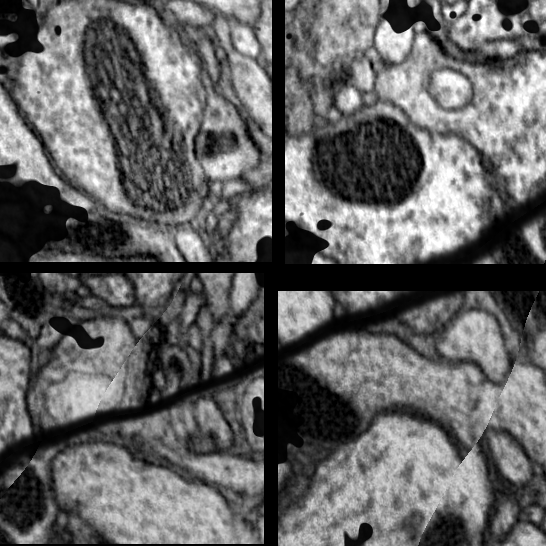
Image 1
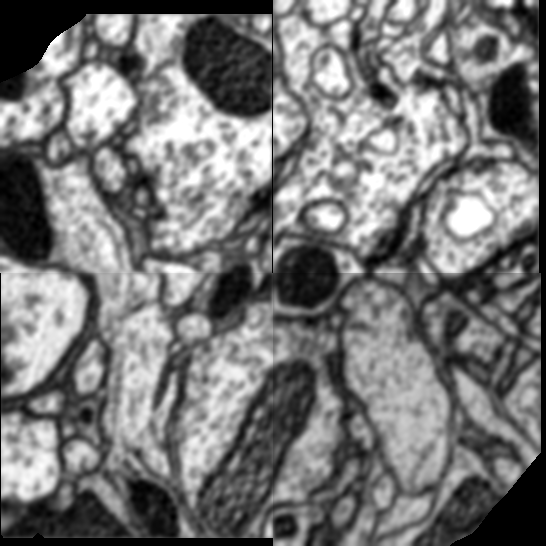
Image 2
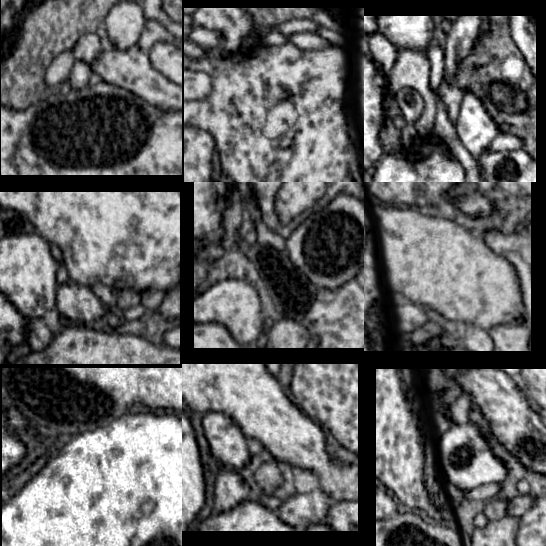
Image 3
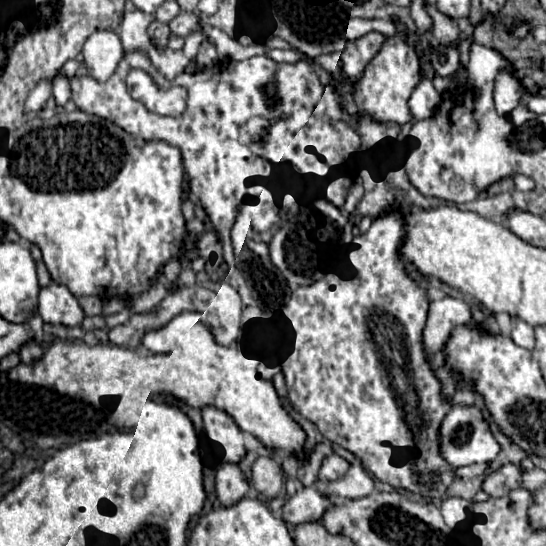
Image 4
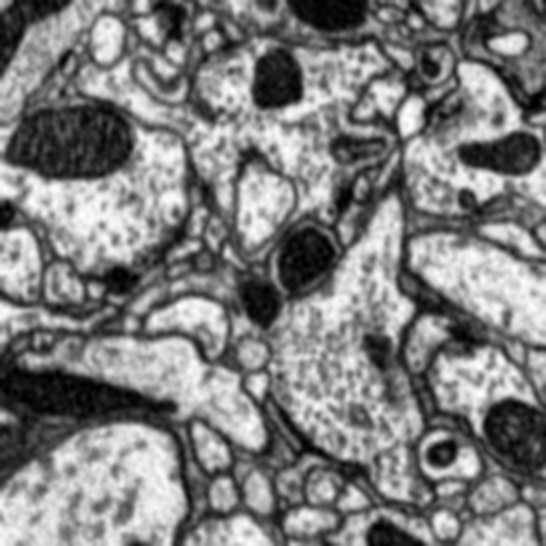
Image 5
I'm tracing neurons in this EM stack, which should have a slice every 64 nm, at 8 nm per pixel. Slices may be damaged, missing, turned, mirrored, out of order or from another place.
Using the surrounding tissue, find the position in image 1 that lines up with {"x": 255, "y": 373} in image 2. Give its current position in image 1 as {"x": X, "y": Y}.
{"x": 71, "y": 67}

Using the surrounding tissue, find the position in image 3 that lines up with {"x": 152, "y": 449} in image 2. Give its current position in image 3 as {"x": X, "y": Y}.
{"x": 349, "y": 485}

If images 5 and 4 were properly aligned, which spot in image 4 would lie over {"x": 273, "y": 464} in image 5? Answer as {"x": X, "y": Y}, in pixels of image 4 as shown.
{"x": 281, "y": 447}

